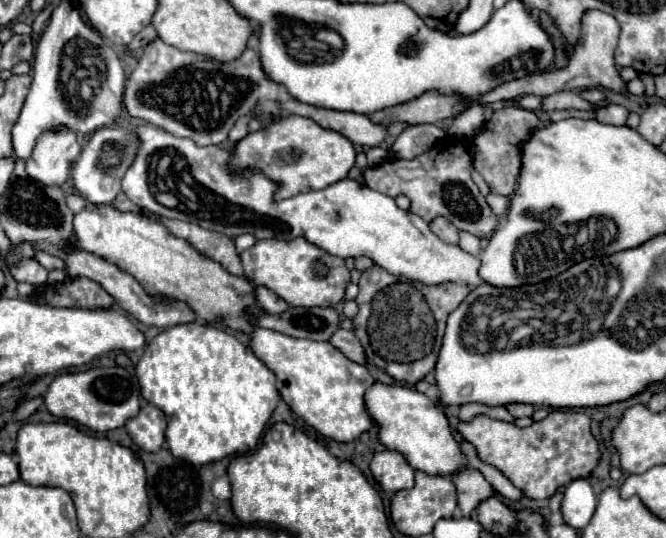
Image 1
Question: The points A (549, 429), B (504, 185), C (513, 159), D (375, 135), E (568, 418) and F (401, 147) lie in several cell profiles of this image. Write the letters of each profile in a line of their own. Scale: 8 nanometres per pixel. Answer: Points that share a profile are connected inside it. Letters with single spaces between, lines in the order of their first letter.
A E
B C
D
F

